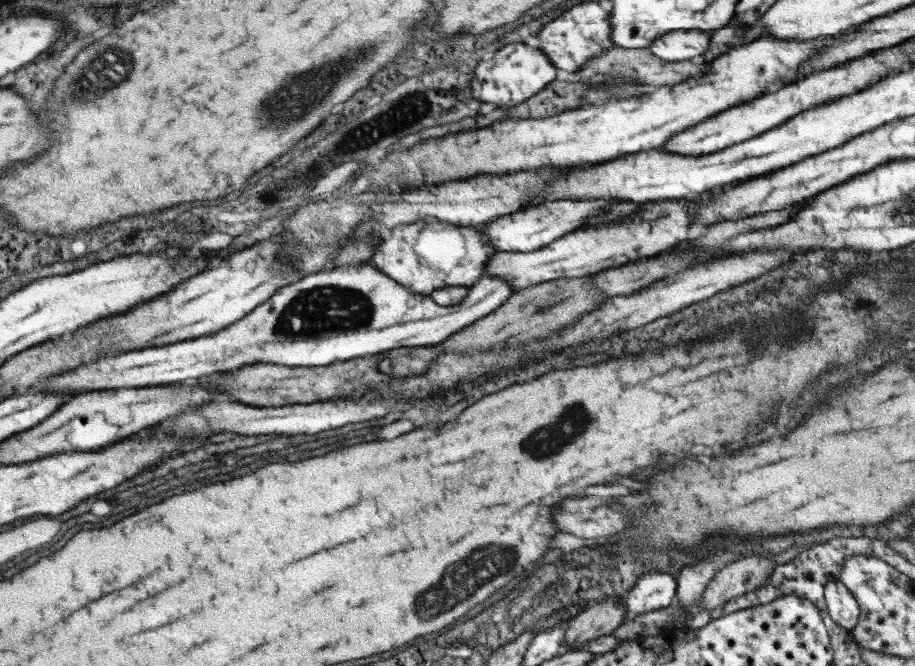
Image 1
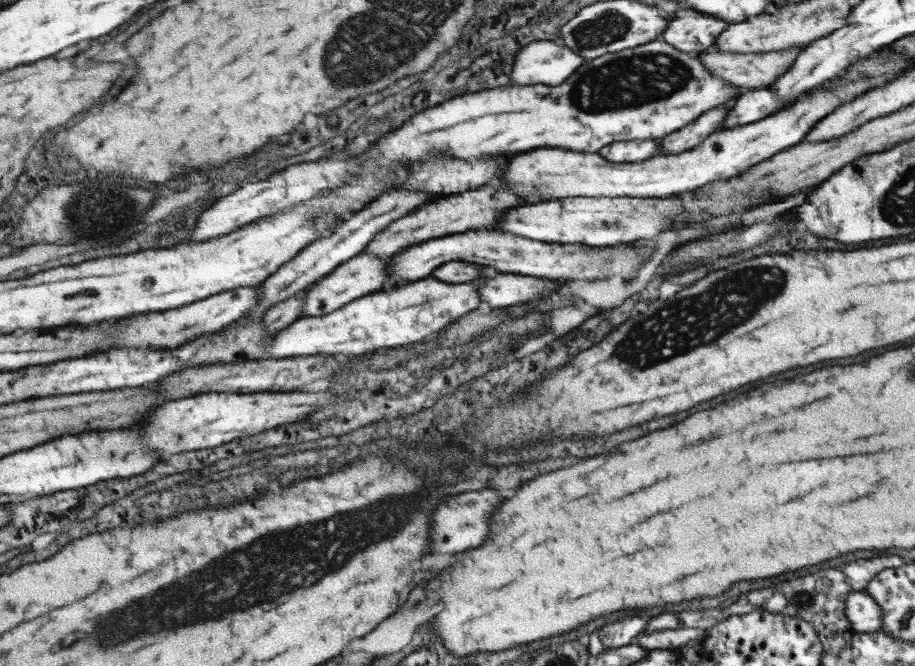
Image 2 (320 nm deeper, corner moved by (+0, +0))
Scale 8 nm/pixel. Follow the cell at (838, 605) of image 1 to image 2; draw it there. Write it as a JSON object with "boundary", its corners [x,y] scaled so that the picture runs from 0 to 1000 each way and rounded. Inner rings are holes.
{"boundary":[[[945,887],[925,895],[922,920],[934,950],[956,949],[963,941],[962,910]]]}

